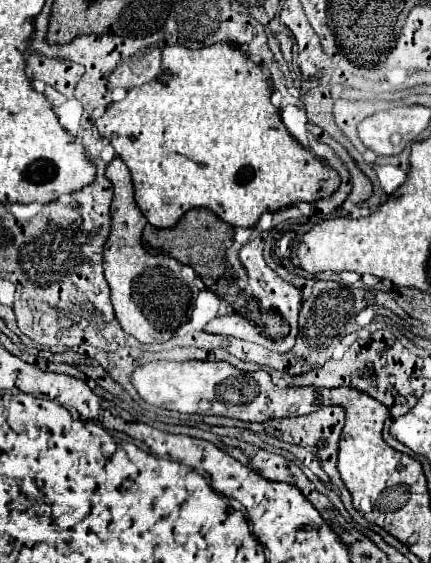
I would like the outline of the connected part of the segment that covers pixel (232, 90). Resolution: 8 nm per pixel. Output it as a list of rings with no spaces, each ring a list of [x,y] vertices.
[[[220,42],[214,44],[210,48],[202,48],[202,50],[188,50],[186,46],[168,46],[162,52],[162,72],[158,74],[158,78],[154,78],[148,84],[142,84],[138,88],[128,90],[126,98],[120,102],[114,102],[106,108],[106,112],[96,118],[96,128],[100,132],[102,138],[108,138],[108,142],[114,146],[116,156],[124,160],[124,164],[128,166],[130,174],[132,174],[132,184],[134,184],[134,200],[138,204],[138,208],[142,210],[142,214],[146,216],[146,220],[154,226],[154,228],[172,228],[188,210],[192,208],[208,208],[212,210],[218,218],[222,218],[224,222],[228,222],[230,226],[242,226],[242,228],[252,228],[256,226],[256,222],[260,220],[260,216],[264,212],[276,212],[280,208],[298,204],[298,202],[316,202],[320,198],[326,198],[330,194],[336,192],[336,188],[340,186],[340,178],[338,174],[324,166],[318,158],[314,158],[306,146],[302,146],[300,142],[296,142],[286,126],[280,120],[278,110],[270,104],[270,96],[272,90],[266,84],[266,76],[260,70],[260,64],[254,64],[246,54],[242,54],[236,46],[232,46],[230,42]]]

